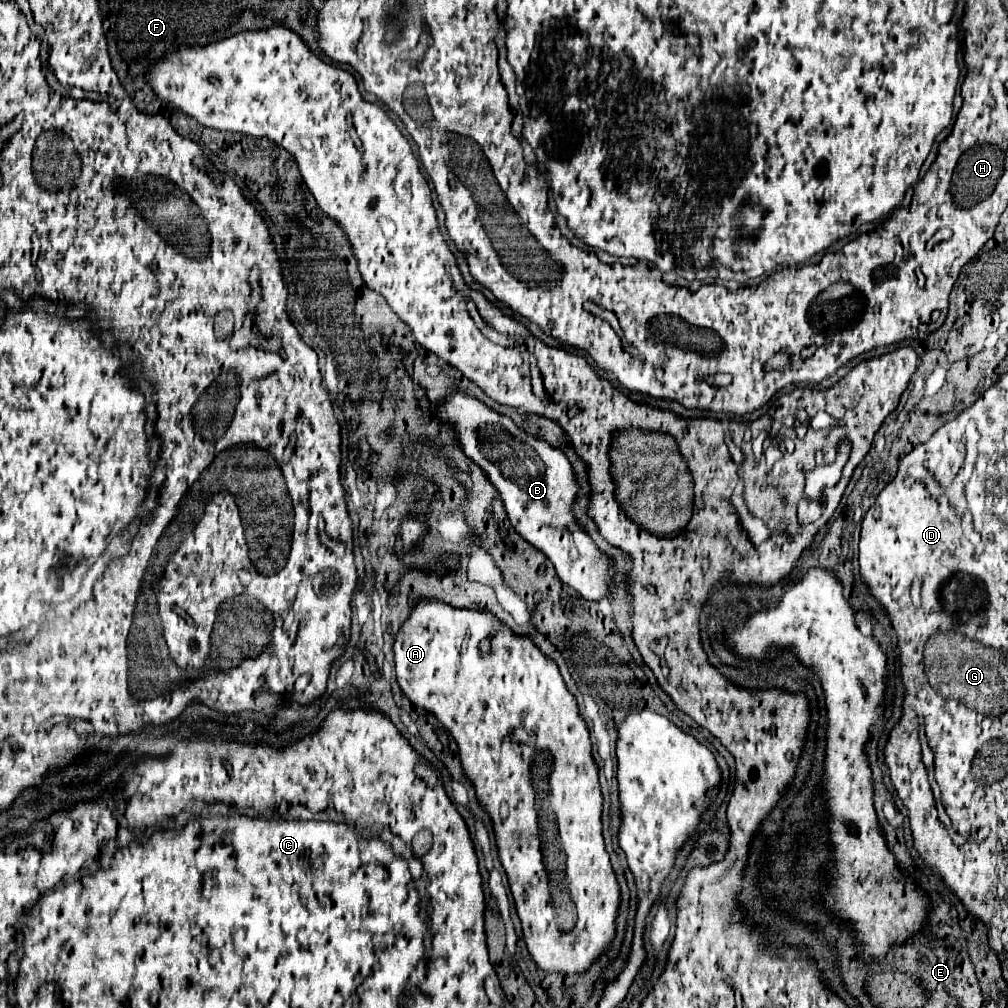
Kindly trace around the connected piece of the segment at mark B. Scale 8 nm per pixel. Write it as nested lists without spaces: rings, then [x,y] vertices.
[[[453,392],[441,404],[439,418],[455,424],[463,452],[473,458],[495,484],[513,528],[553,562],[561,582],[589,602],[611,600],[615,566],[575,518],[581,486],[567,456],[559,448],[527,436],[513,420],[493,412],[477,398],[459,392]]]

